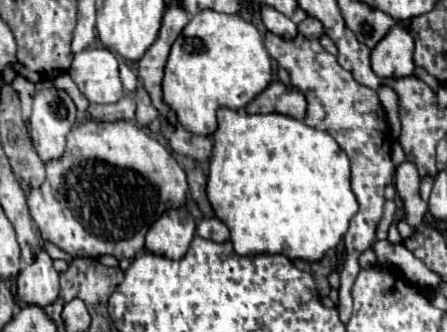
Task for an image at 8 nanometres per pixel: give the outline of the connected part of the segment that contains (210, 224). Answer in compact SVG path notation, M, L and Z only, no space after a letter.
M204 218L198 226L196 226L198 236L214 240L214 242L226 242L230 238L230 232L226 228L226 224L218 218Z

